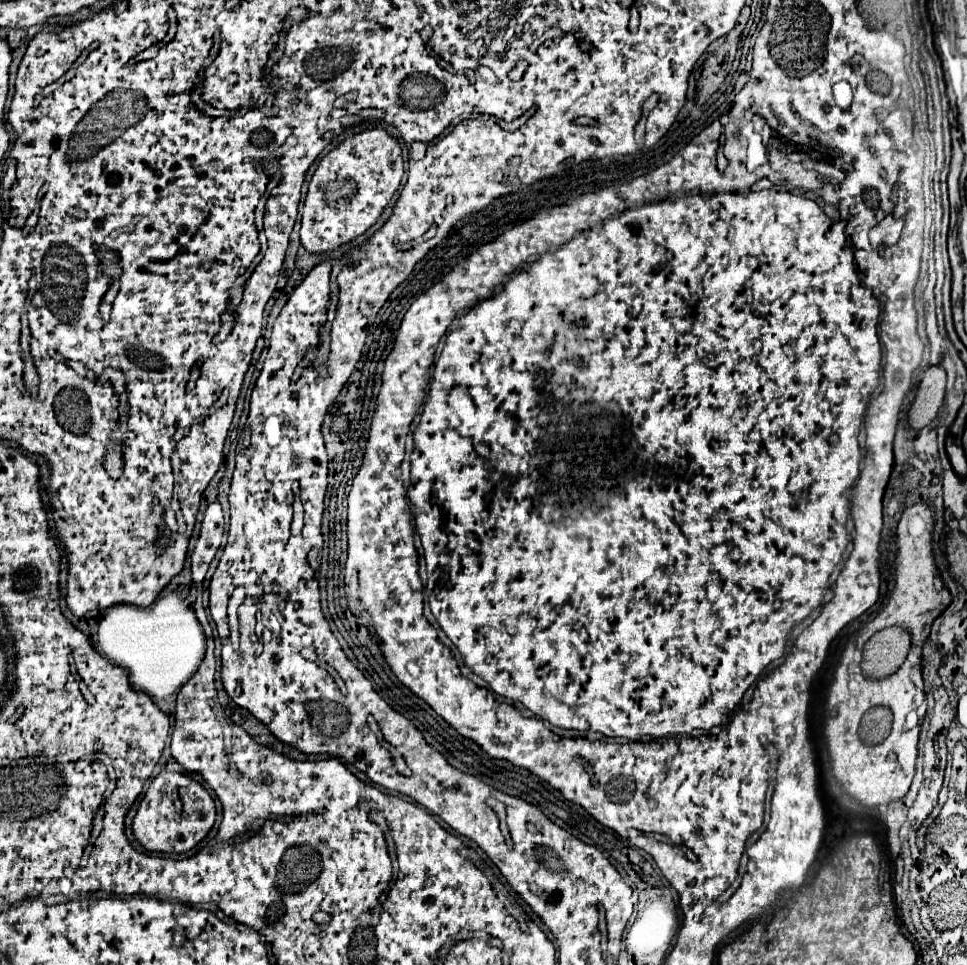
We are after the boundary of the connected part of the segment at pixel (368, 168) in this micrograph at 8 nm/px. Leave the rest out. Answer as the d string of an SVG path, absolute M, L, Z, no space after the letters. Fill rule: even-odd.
M372 128L342 140L320 160L310 180L300 228L302 246L312 254L330 252L364 234L398 190L402 172L400 142L386 130Z

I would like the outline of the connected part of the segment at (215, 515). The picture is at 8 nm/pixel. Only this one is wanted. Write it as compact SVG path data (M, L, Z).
M212 502L204 512L200 538L198 538L198 544L192 552L192 578L194 578L194 584L198 590L202 590L202 582L208 572L208 566L220 548L222 534L224 534L222 508L218 502Z

